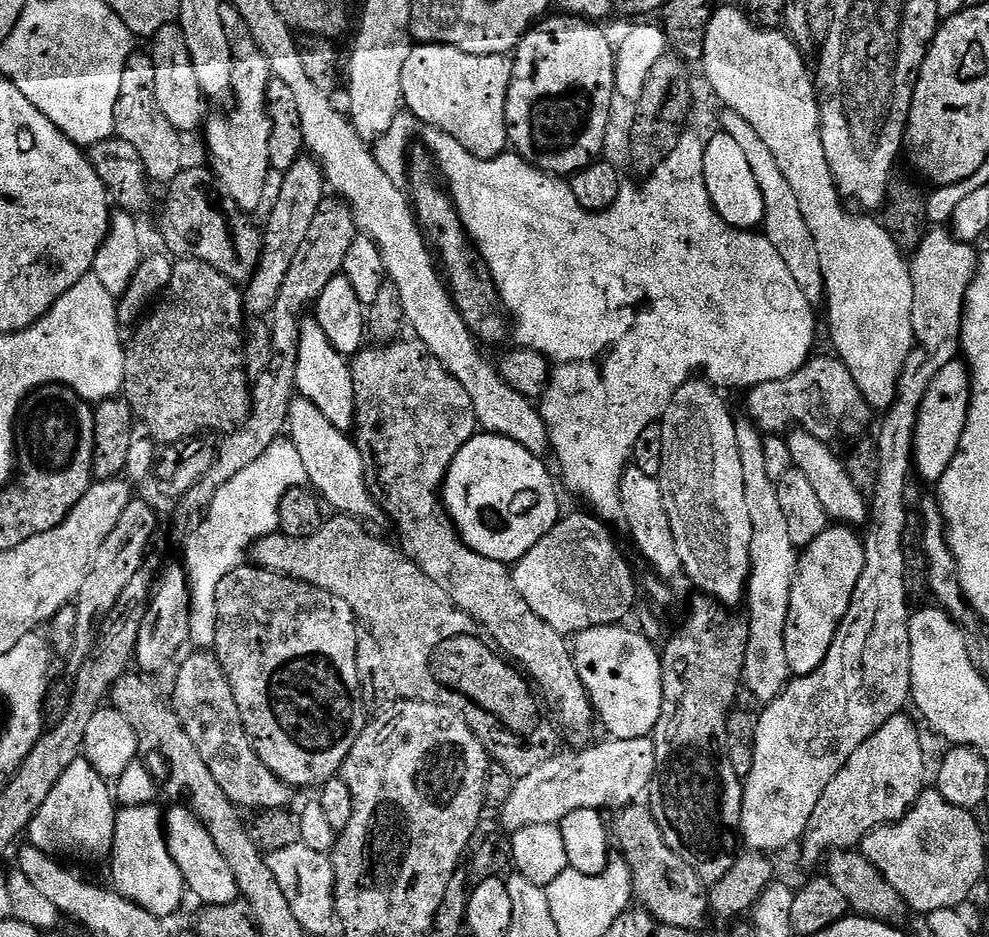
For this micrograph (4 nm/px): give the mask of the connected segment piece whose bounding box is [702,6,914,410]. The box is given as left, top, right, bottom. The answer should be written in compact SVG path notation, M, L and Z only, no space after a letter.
M720 6L712 13L706 30L702 61L704 76L709 86L716 91L717 98L724 103L723 107L727 111L742 114L742 118L754 126L758 138L762 138L762 142L766 142L766 147L774 154L782 174L786 174L786 182L790 182L794 189L798 206L802 209L802 218L806 218L806 226L810 226L810 234L814 234L814 242L818 246L828 308L828 332L836 347L833 348L835 355L850 369L868 404L874 410L887 410L896 400L902 366L906 366L908 355L914 347L914 282L909 261L879 219L871 220L868 217L871 215L859 211L848 212L849 205L840 194L822 144L820 101L813 73L810 68L808 72L804 65L805 53L797 48L791 36L780 30L765 30L757 26L739 7L736 8Z

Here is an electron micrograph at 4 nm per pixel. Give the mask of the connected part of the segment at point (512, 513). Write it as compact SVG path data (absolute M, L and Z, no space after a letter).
M491 434L472 437L454 458L442 499L461 540L486 558L512 566L561 519L556 484L545 461L518 442Z

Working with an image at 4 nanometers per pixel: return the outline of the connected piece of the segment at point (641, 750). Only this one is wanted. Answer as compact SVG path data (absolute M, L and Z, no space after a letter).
M652 736L630 738L629 740L613 740L604 738L601 744L593 743L581 750L564 750L554 758L542 762L538 770L530 770L530 774L516 780L514 791L510 798L498 809L500 824L508 834L522 830L526 826L559 826L566 814L574 814L574 810L583 808L620 809L633 802L639 801L652 787L652 780L658 771L656 766L656 741Z

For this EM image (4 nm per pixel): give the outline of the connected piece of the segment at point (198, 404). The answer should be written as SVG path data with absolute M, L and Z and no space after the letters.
M180 258L173 263L170 282L167 288L164 289L162 299L155 305L155 308L156 313L152 317L149 315L135 329L137 332L133 334L132 341L130 339L127 341L124 349L124 387L122 396L123 399L128 401L128 405L132 407L133 413L135 413L141 423L149 427L150 434L154 440L164 446L177 444L179 440L191 440L193 436L217 434L216 432L227 434L233 432L236 428L241 428L246 422L249 410L252 409L252 390L245 361L246 324L244 326L244 320L246 321L246 313L241 289L230 278L226 278L218 270L214 270L214 266L210 266L201 260Z

